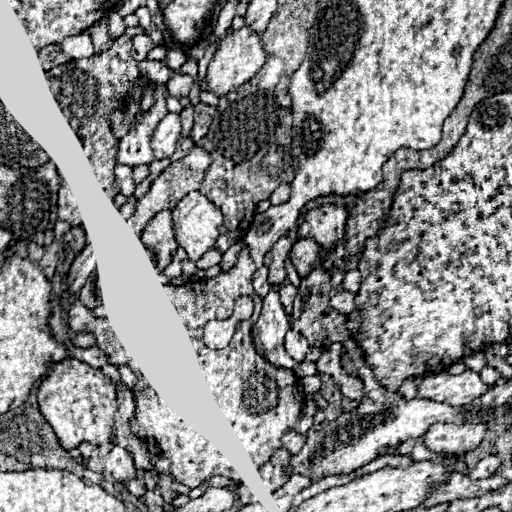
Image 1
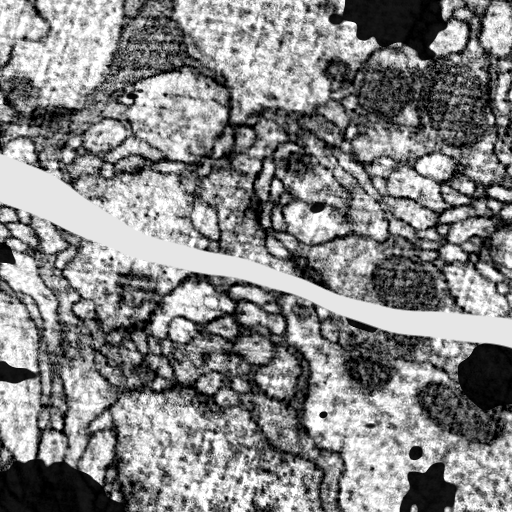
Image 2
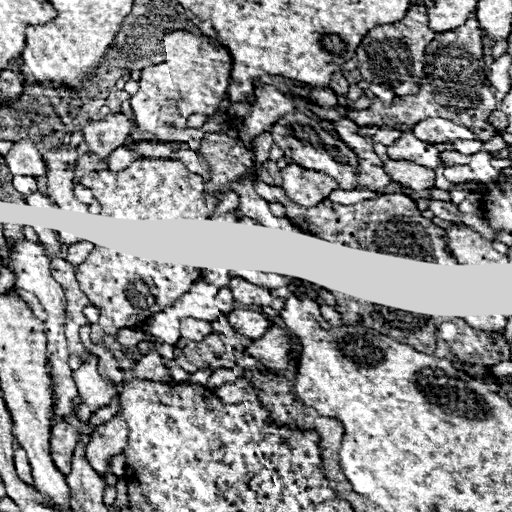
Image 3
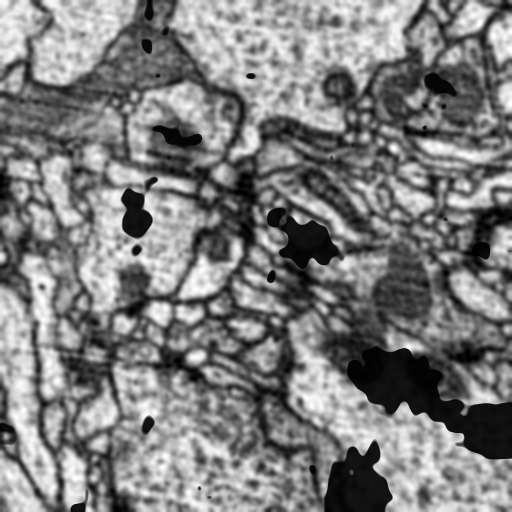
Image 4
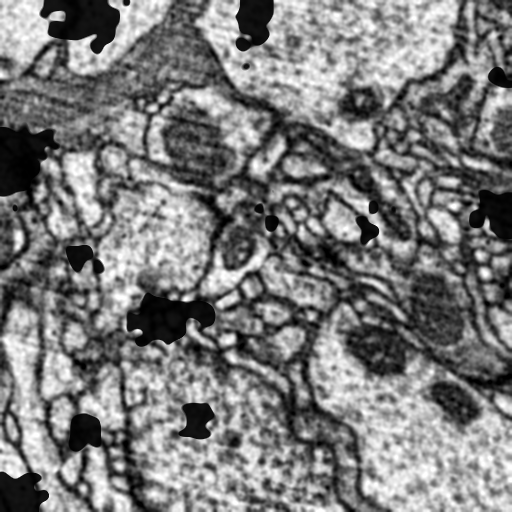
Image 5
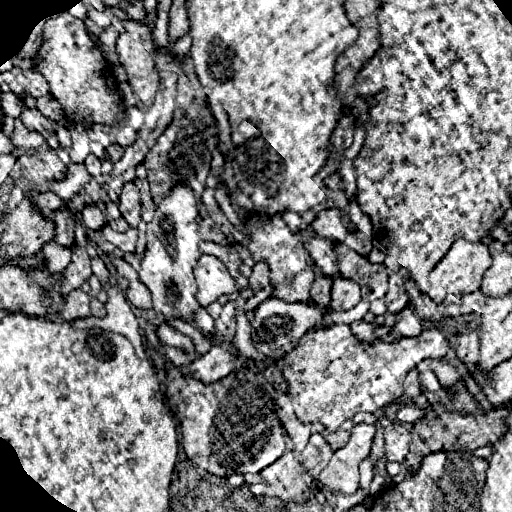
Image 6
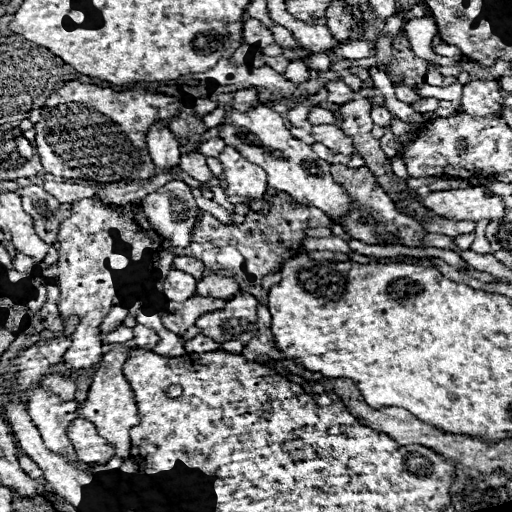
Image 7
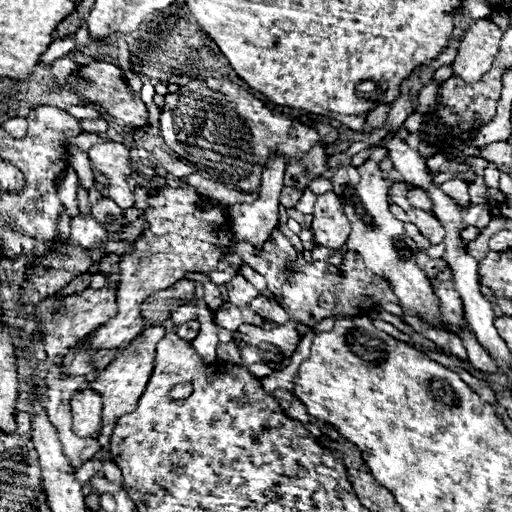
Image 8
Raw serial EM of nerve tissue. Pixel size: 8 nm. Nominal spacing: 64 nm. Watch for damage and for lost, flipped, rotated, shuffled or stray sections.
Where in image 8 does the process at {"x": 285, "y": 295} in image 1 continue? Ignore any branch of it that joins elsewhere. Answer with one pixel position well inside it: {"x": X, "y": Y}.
{"x": 258, "y": 281}

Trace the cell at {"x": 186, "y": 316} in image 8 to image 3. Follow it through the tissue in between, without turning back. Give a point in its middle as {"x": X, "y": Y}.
{"x": 130, "y": 337}

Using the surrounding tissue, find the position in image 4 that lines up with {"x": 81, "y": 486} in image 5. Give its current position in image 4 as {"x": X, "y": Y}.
{"x": 64, "y": 511}

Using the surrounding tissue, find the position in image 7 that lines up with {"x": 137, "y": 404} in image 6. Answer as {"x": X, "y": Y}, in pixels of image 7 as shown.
{"x": 142, "y": 54}

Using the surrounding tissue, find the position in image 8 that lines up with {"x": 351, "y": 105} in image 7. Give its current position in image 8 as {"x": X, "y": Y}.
{"x": 457, "y": 202}

